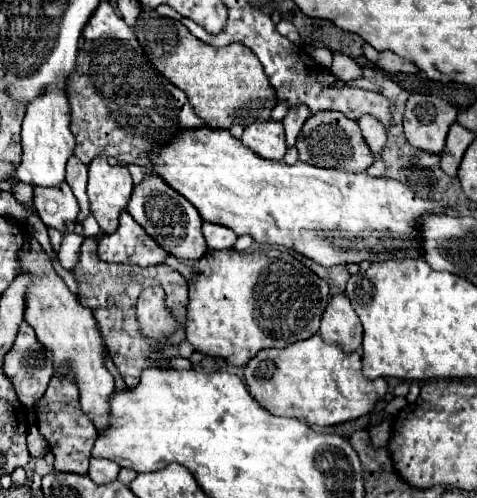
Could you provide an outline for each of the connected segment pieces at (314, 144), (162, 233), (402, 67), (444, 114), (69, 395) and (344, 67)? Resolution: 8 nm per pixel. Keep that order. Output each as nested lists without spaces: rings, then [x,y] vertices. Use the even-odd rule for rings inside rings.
[[[324,110],[308,116],[296,140],[296,148],[302,162],[320,168],[336,168],[344,172],[364,172],[376,160],[370,146],[366,146],[364,142],[358,122],[348,120],[342,112],[336,110]]]
[[[146,174],[140,184],[134,186],[132,198],[128,202],[130,216],[172,256],[198,260],[206,254],[208,246],[202,236],[202,218],[198,210],[172,186],[168,186],[158,174]]]
[[[388,50],[380,52],[380,58],[378,58],[376,66],[378,66],[380,70],[384,70],[386,74],[398,74],[398,72],[416,74],[416,72],[418,72],[418,68],[416,68],[412,62],[400,58],[400,56],[396,56],[394,52],[388,52]]]
[[[412,94],[404,112],[406,140],[420,150],[440,154],[446,144],[446,134],[456,122],[456,108],[436,96]]]
[[[54,374],[50,380],[42,400],[36,402],[38,408],[38,428],[42,436],[48,440],[50,450],[54,454],[54,470],[56,472],[76,472],[86,474],[88,472],[88,460],[90,460],[90,448],[98,438],[98,432],[90,418],[80,410],[78,404],[78,388],[74,380]]]
[[[340,52],[334,54],[334,62],[330,66],[330,72],[340,80],[352,80],[352,78],[360,78],[362,76],[360,66],[352,58],[348,58],[348,56],[340,54]]]

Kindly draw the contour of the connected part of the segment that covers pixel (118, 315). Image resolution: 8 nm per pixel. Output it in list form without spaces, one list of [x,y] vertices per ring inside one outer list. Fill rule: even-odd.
[[[86,238],[80,250],[80,258],[72,268],[72,274],[78,282],[78,300],[92,308],[94,318],[98,322],[98,328],[102,332],[102,338],[106,342],[106,350],[114,362],[114,366],[118,368],[120,376],[126,380],[128,388],[136,388],[136,384],[140,382],[140,372],[144,368],[170,368],[170,360],[156,360],[150,358],[150,354],[158,352],[158,343],[146,340],[140,330],[138,330],[138,322],[136,319],[136,304],[138,294],[152,284],[160,284],[166,292],[166,304],[168,308],[174,312],[176,320],[178,320],[178,334],[176,336],[184,336],[184,326],[186,326],[186,306],[188,306],[188,284],[184,280],[184,276],[166,266],[148,266],[148,268],[140,268],[140,266],[130,266],[130,264],[114,264],[114,262],[104,262],[98,258],[96,254],[96,240]]]

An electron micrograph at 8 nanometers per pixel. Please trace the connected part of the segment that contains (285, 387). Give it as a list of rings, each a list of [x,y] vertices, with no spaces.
[[[320,334],[288,344],[288,348],[262,350],[248,362],[244,378],[250,394],[272,414],[304,418],[316,426],[334,426],[366,416],[381,400],[379,389],[388,388],[384,378],[370,380],[362,374],[358,352],[344,352],[340,344],[328,344]]]

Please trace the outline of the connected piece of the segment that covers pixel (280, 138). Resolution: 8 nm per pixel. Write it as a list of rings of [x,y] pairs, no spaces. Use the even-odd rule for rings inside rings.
[[[268,120],[268,122],[252,122],[244,128],[240,138],[252,152],[268,160],[282,160],[286,154],[284,142],[284,128],[282,122]]]

